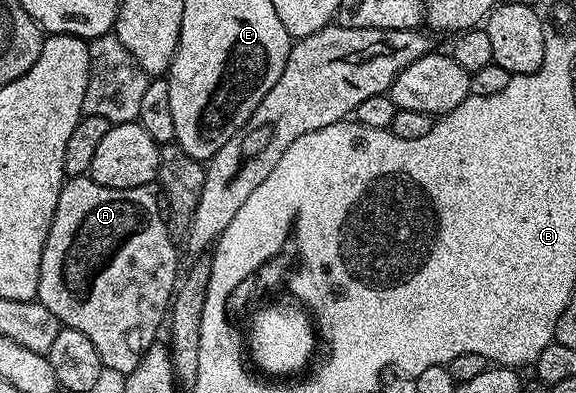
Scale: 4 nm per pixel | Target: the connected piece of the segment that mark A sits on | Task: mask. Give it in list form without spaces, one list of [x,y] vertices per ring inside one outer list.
[[[88,175],[85,177],[72,177],[69,178],[63,184],[62,190],[60,191],[60,199],[56,199],[56,215],[52,219],[52,227],[48,231],[48,239],[44,243],[44,251],[42,252],[42,258],[40,259],[40,283],[38,284],[38,296],[36,298],[44,307],[48,307],[48,311],[52,311],[52,315],[56,315],[56,319],[67,329],[79,329],[84,335],[88,335],[89,341],[92,343],[92,347],[96,347],[96,355],[100,355],[103,366],[107,370],[110,369],[114,373],[119,373],[119,375],[125,375],[134,370],[135,367],[140,363],[140,359],[146,350],[150,348],[151,345],[155,344],[156,338],[154,337],[158,333],[158,328],[163,328],[164,322],[168,317],[168,306],[170,304],[171,297],[174,296],[174,290],[180,280],[180,269],[178,273],[178,249],[179,246],[170,237],[170,232],[166,226],[166,217],[164,216],[163,206],[160,204],[160,197],[157,192],[151,186],[141,185],[140,187],[132,187],[131,189],[113,189],[112,187],[104,187],[100,183],[96,183]]]

